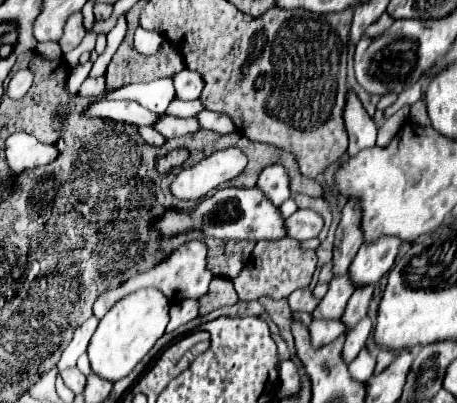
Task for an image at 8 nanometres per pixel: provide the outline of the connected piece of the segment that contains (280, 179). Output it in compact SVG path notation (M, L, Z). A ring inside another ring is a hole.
M281 164L267 166L257 180L257 188L263 190L263 194L267 196L267 200L273 206L281 206L291 196L289 178L287 178L287 172Z

